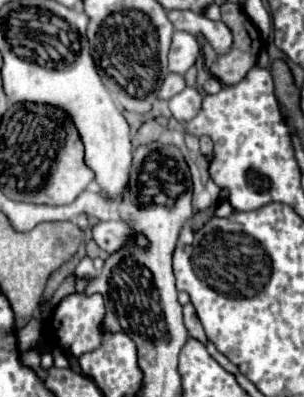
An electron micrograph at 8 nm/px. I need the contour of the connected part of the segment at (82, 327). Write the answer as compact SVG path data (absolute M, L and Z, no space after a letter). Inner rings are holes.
M73 293L69 297L65 297L59 307L55 309L53 317L51 317L51 331L57 335L61 349L67 351L73 357L79 357L81 353L93 351L101 345L103 333L101 333L101 323L103 323L103 315L105 315L105 305L103 305L103 297L101 295L83 295L83 293Z

